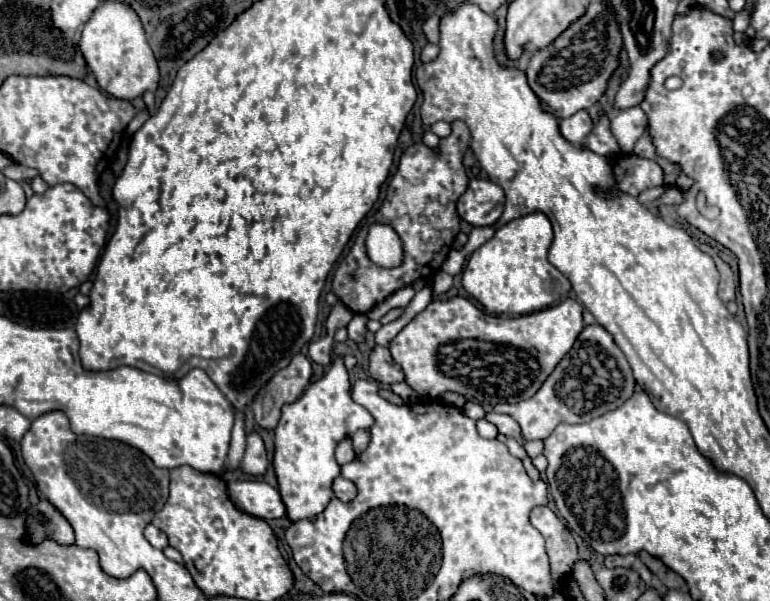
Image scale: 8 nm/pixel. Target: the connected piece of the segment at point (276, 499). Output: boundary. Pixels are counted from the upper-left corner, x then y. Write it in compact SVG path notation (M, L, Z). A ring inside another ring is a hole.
M257 480L229 482L227 492L233 504L249 516L263 520L285 516L285 504L281 500L279 490L275 490L267 482L257 482Z

